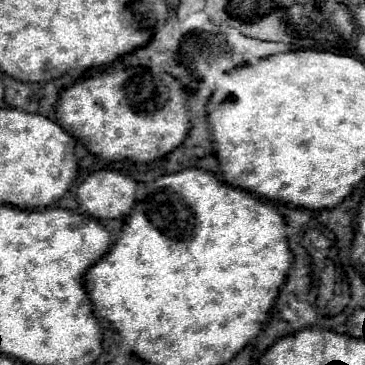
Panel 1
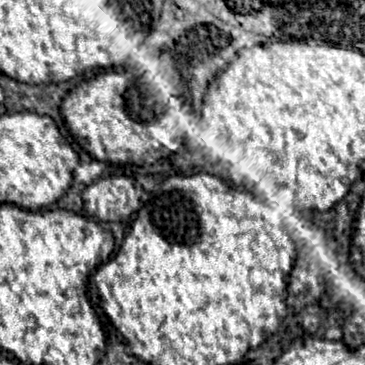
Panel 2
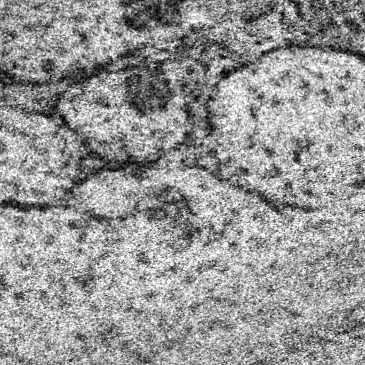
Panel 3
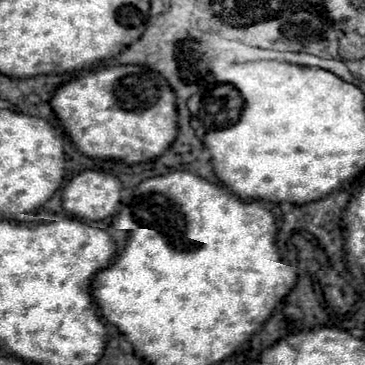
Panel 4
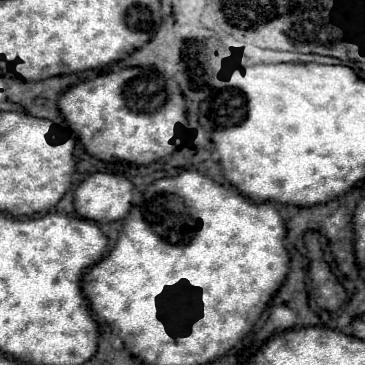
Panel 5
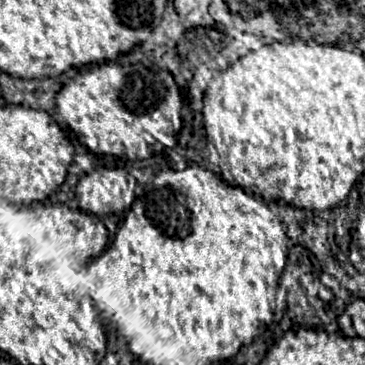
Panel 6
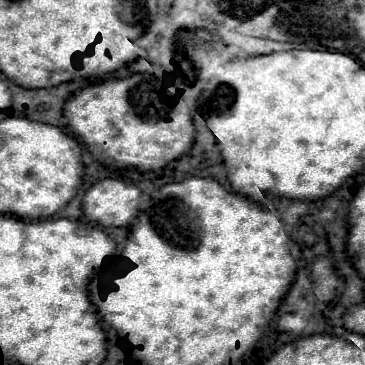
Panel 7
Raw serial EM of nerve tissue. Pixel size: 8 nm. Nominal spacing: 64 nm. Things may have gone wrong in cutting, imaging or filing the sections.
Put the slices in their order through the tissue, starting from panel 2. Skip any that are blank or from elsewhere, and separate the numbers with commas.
2, 6, 3, 1, 7, 5, 4

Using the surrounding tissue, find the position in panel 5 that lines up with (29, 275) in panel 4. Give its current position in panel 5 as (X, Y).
(20, 272)

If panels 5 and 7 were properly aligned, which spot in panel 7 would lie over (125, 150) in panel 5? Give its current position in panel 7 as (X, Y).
(131, 157)

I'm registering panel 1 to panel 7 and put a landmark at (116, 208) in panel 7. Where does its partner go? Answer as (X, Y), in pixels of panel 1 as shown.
(110, 201)

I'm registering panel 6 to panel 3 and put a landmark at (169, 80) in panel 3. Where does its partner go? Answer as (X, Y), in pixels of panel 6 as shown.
(166, 77)

